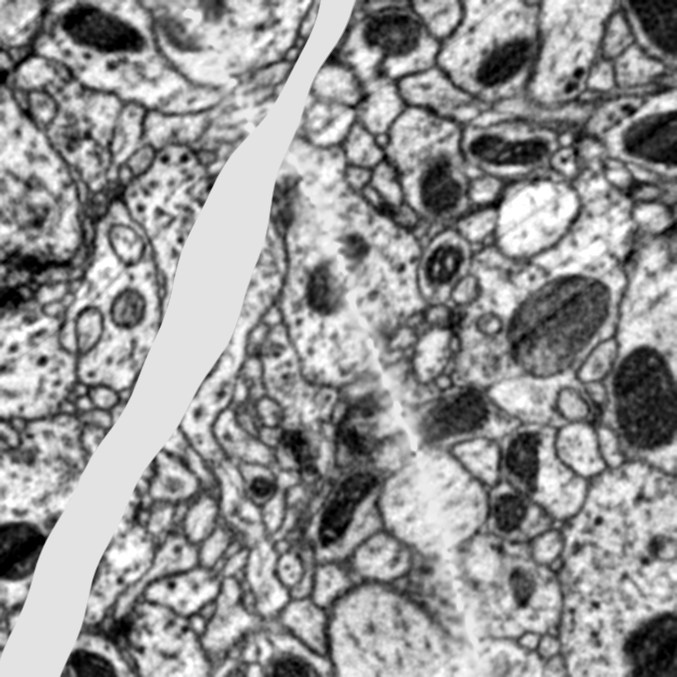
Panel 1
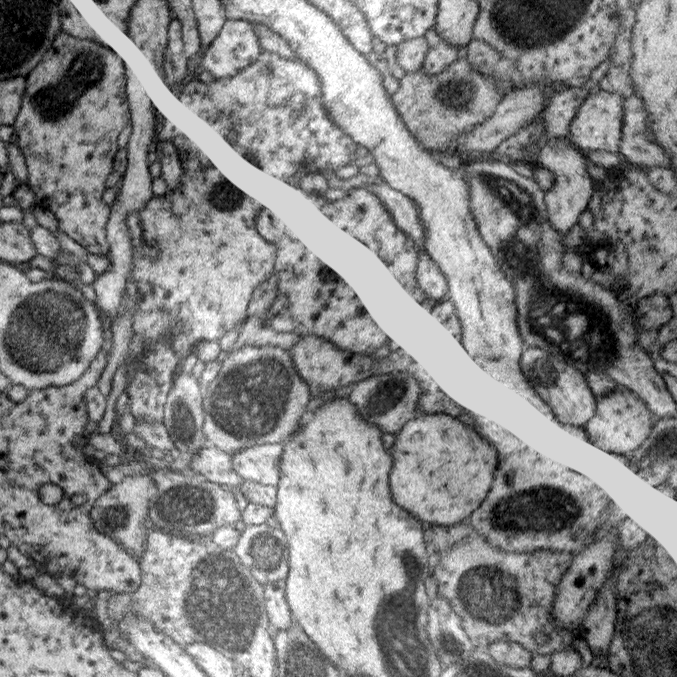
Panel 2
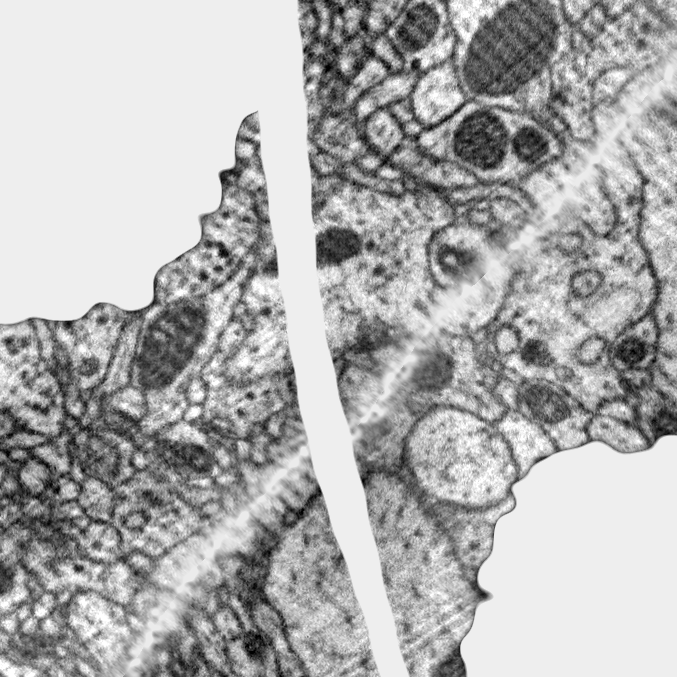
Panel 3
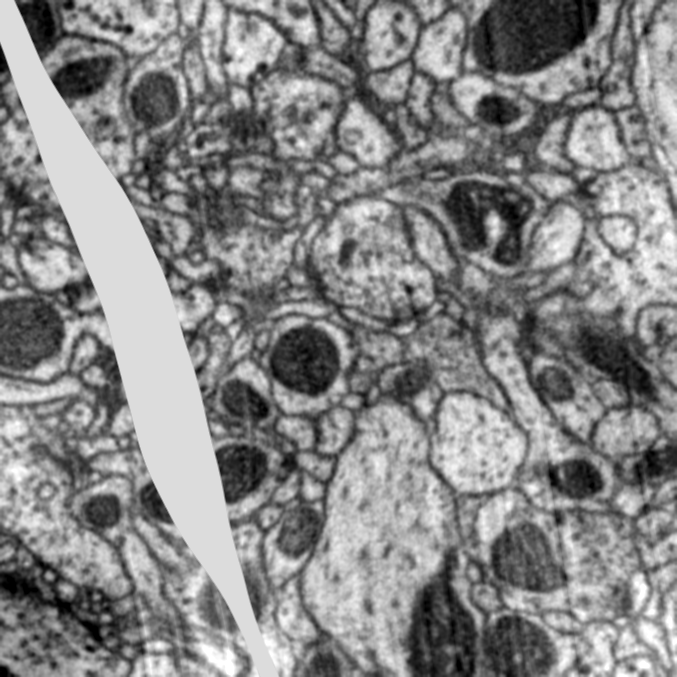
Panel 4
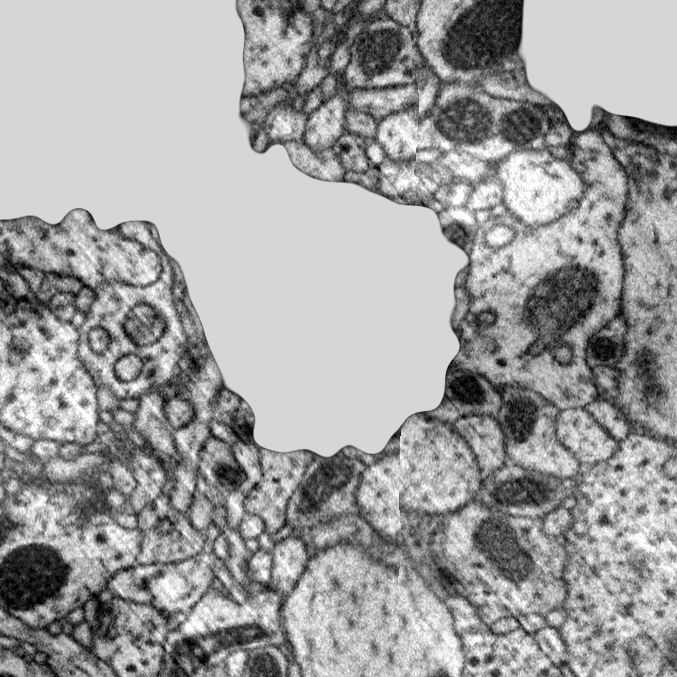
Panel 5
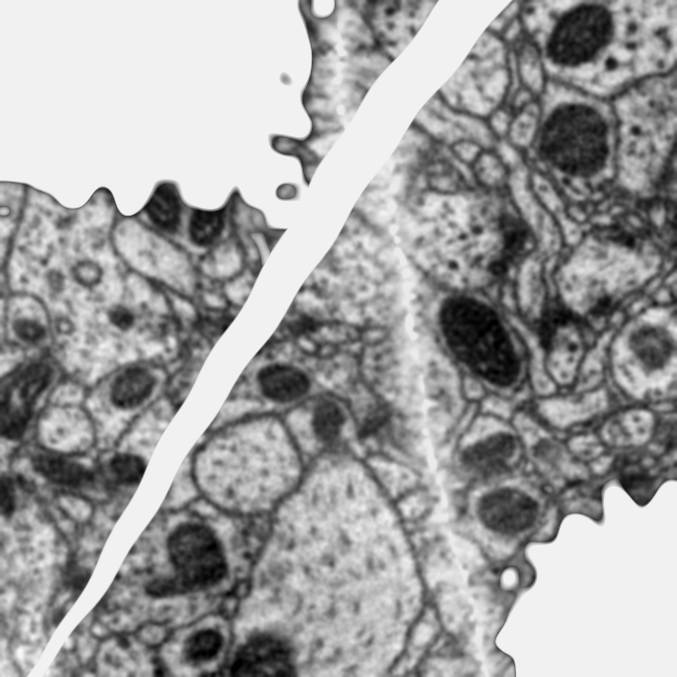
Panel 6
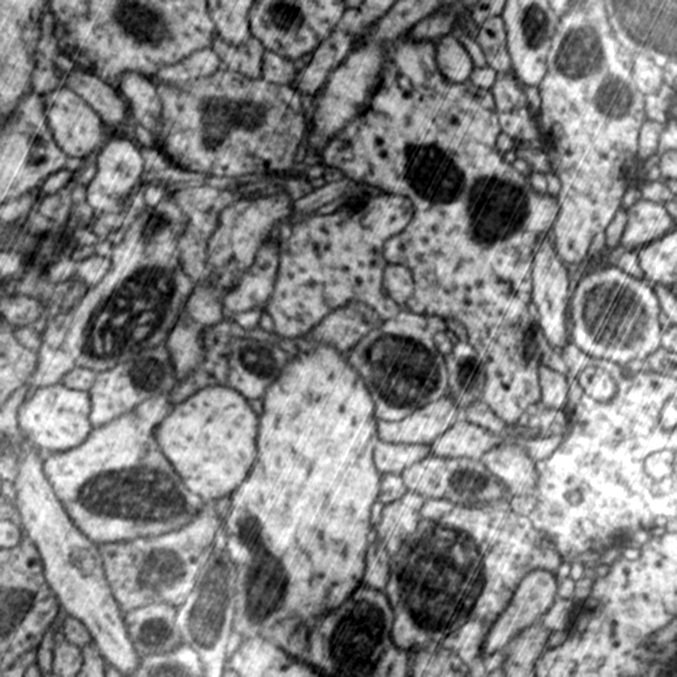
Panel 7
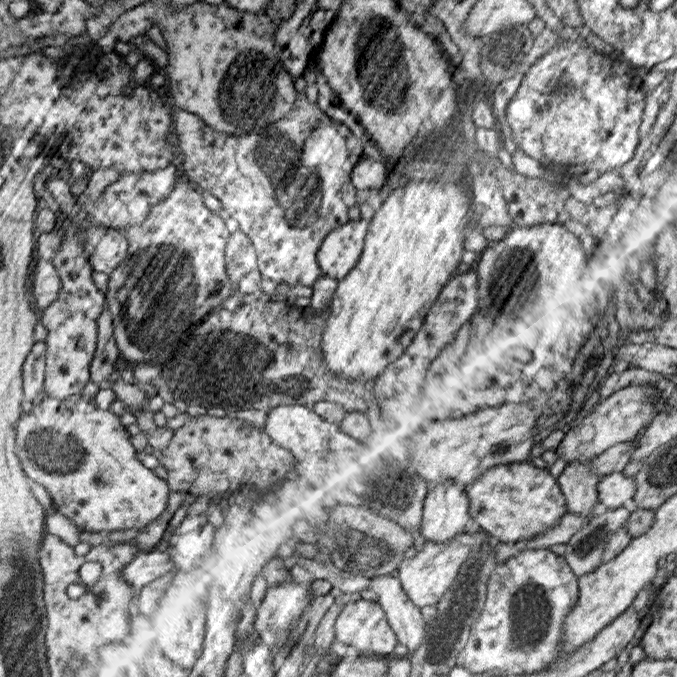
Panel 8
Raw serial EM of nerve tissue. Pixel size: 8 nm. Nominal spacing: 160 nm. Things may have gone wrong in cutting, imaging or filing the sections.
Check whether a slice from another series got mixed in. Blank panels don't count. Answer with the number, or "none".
8

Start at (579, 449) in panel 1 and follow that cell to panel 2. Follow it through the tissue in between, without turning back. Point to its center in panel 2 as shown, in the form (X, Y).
(622, 421)

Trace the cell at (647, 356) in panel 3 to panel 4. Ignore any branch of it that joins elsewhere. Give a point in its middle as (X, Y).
(656, 324)

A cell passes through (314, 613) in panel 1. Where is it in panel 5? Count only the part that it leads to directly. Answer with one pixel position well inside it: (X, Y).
(216, 627)

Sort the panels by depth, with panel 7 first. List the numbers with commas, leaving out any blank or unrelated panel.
7, 2, 4, 6, 3, 5, 1

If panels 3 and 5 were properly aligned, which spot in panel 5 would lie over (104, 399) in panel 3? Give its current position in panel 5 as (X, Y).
(143, 403)

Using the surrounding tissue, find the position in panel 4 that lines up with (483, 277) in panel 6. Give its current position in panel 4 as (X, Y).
(238, 245)

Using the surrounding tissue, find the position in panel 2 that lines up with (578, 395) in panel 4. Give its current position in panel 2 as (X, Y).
(564, 395)

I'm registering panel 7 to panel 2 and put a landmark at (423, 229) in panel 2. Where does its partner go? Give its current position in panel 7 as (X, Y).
(266, 244)

